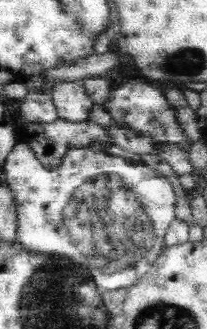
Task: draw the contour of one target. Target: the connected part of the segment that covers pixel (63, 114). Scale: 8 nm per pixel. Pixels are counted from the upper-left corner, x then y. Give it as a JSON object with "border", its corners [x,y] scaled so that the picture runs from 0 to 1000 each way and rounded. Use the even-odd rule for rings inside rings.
{"border":[[[304,243],[256,255],[237,289],[266,319],[275,359],[333,371],[420,365],[425,343],[459,313],[386,246]]]}

